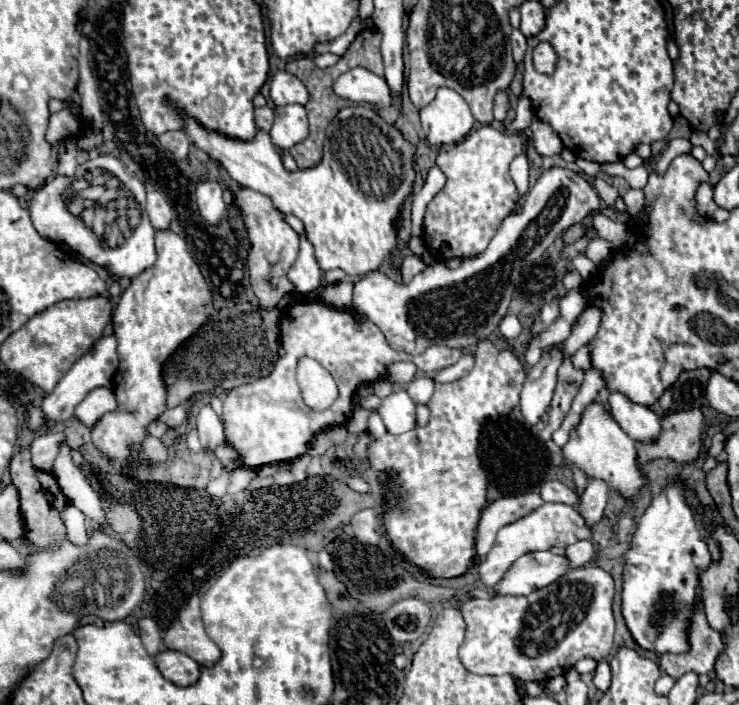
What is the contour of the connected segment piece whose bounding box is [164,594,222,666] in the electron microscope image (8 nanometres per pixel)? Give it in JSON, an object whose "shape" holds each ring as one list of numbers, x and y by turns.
{"shape":[[196,594,188,600,188,604,180,610,176,622,168,628,164,636,164,646,168,650,184,652,192,660,196,660,200,666,210,666,220,660,222,652,210,640,202,624,200,598]]}

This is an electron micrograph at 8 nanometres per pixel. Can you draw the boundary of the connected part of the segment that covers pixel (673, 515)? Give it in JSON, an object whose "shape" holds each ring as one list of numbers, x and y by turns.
{"shape":[[670,482,648,506,638,522,636,532,630,540,630,550,624,554,624,588,622,588,622,616,626,620,628,632,634,642,654,654,682,654,690,650,688,630,696,606,702,608,698,600,700,594,700,574,710,566,712,558,706,542,702,540,702,528,696,522,692,510,684,500,684,486,680,482]]}

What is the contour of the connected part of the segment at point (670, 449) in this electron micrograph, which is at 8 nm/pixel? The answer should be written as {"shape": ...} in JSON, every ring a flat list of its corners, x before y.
{"shape":[[700,408,666,414,662,418,662,434,654,444,636,444,638,460,672,458,676,462,694,462,702,448,702,430,706,428]]}

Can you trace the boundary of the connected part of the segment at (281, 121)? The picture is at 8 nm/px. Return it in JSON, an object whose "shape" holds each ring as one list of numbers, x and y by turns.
{"shape":[[288,104,274,108,274,126,270,130,270,138,276,148,290,150,306,136,308,136,308,118,304,106]]}

